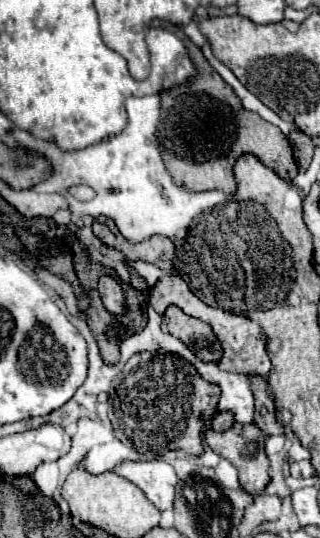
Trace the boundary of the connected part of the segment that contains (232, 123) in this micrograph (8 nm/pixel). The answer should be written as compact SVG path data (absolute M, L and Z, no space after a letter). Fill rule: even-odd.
M158 20L158 26L172 30L182 38L190 60L196 66L196 76L180 86L164 90L162 98L162 120L158 124L158 142L162 160L172 174L174 182L192 192L222 190L234 194L234 162L246 152L254 152L268 168L272 168L280 178L292 182L298 168L292 156L292 146L288 138L274 124L264 122L254 112L242 108L240 98L234 90L220 78L220 74L202 56L202 50L192 44L178 26L168 20ZM282 134L282 136L280 136ZM244 140L256 140L254 150Z

